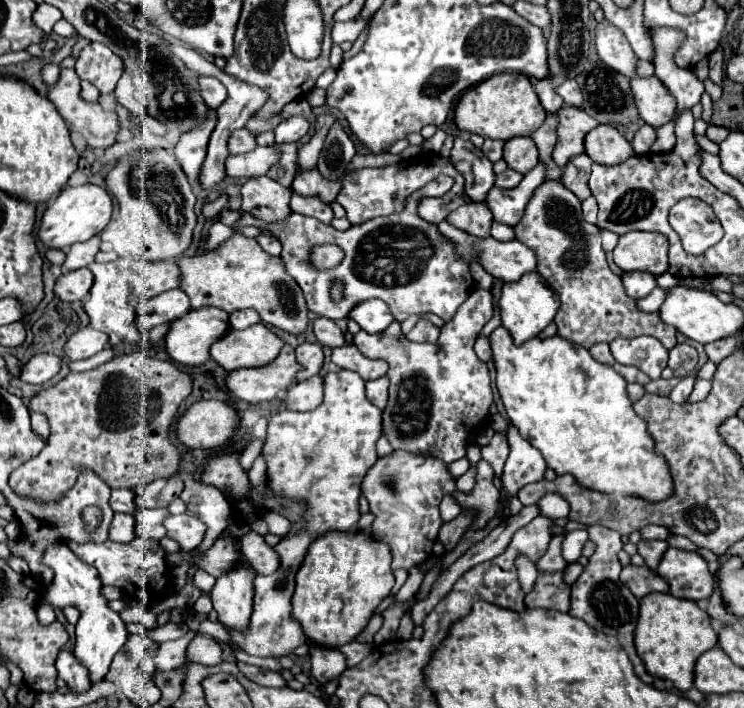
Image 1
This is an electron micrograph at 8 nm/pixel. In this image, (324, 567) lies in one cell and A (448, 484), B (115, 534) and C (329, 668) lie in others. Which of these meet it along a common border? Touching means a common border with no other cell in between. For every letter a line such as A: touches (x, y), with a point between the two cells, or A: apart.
A: touches (386, 546)
B: apart
C: touches (323, 647)

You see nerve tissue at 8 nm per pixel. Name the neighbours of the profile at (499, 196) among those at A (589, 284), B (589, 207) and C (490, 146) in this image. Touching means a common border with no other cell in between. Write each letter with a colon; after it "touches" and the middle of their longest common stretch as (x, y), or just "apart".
A: touches (527, 202)
B: apart
C: apart

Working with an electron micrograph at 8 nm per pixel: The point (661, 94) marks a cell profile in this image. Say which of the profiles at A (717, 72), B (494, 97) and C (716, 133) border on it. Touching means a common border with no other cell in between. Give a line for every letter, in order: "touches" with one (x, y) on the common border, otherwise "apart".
A: apart
B: apart
C: apart

